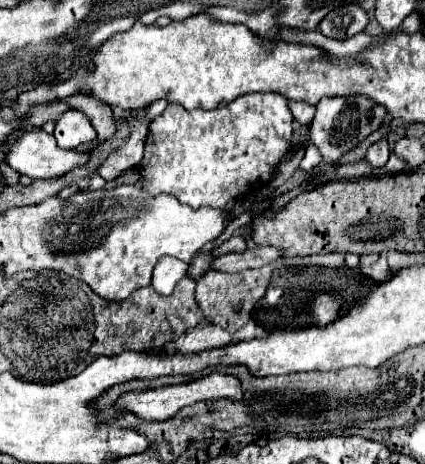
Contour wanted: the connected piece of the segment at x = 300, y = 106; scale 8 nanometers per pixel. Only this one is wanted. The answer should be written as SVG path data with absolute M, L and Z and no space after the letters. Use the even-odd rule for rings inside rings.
M289 101L289 111L293 115L293 119L301 125L309 125L309 121L313 119L315 107L313 105L305 105L305 101Z

